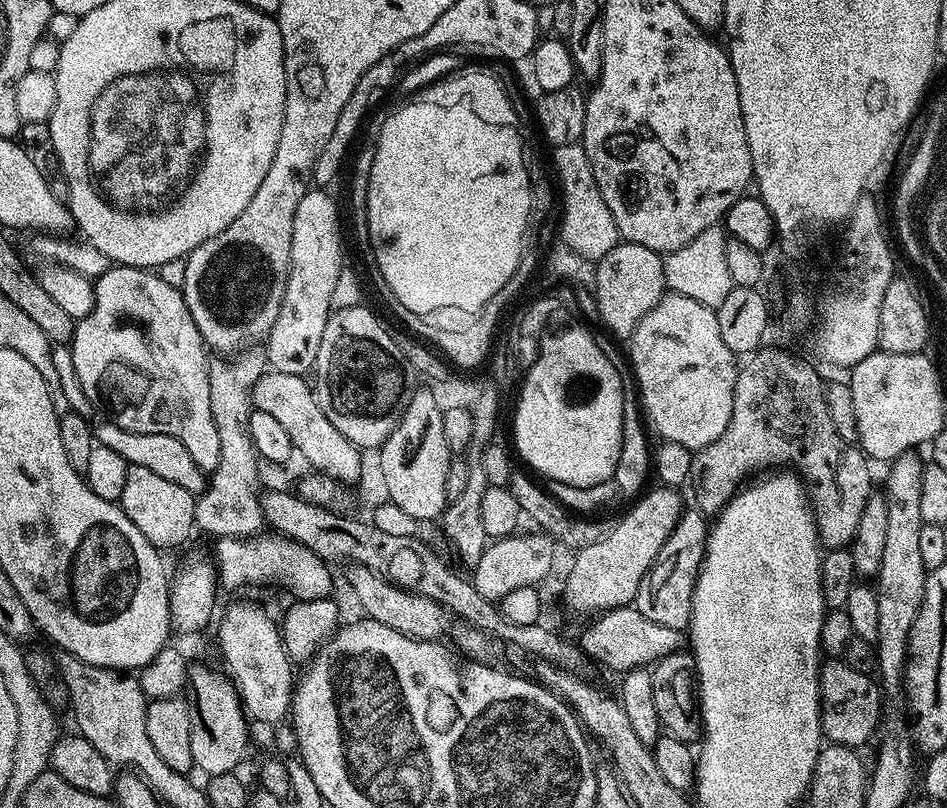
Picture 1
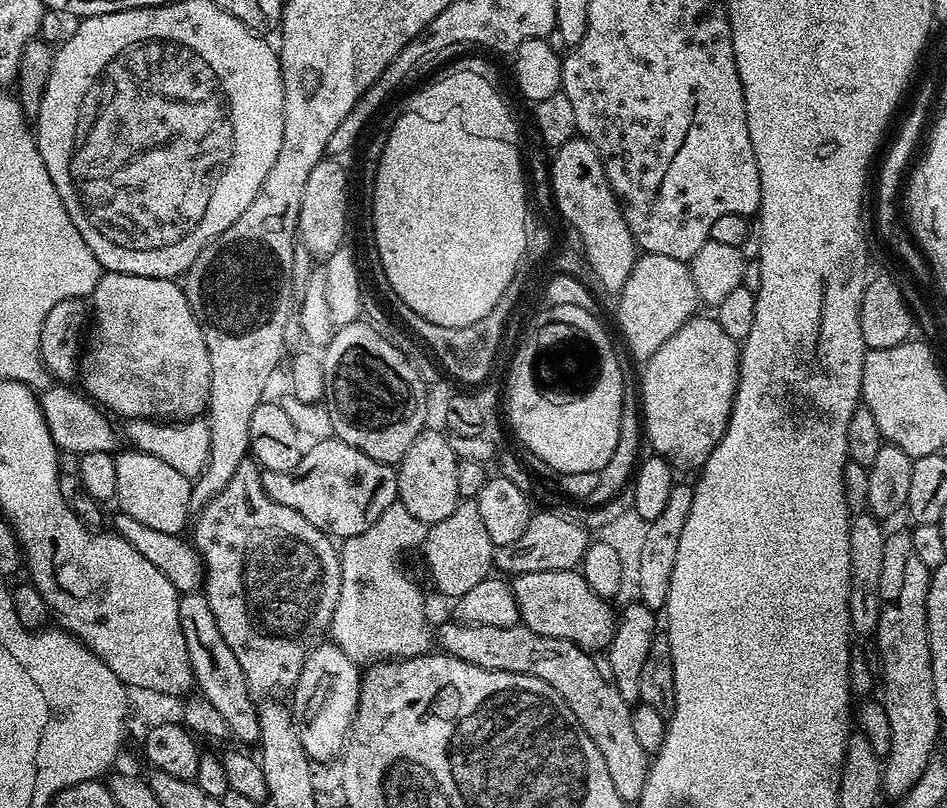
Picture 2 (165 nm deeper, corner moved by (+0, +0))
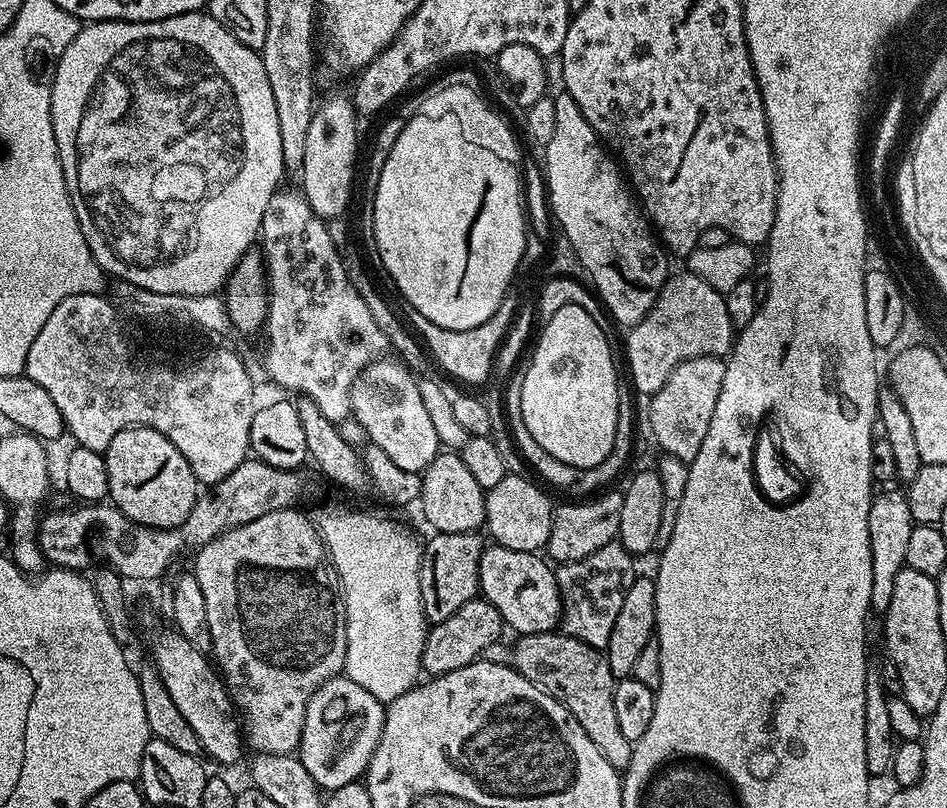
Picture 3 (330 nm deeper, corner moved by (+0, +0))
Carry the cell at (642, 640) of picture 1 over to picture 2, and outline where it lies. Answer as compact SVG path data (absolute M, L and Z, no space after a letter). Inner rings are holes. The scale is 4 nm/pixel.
M542 570L531 572L521 576L511 577L510 583L514 590L514 598L518 602L520 611L520 623L525 624L534 634L542 634L546 638L562 638L566 642L574 642L579 648L587 648L589 652L596 654L607 649L612 641L612 635L616 632L618 623L617 613L612 613L612 604L602 599L586 582L586 578L576 570Z

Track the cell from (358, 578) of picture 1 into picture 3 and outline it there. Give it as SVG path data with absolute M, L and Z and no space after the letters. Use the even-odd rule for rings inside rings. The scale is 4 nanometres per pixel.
M563 631L539 632L517 639L516 649L512 652L511 667L521 672L534 686L546 690L586 730L586 738L598 746L598 754L618 770L627 769L632 757L633 741L622 735L618 727L618 717L614 710L614 690L617 677L610 670L607 655L601 649L586 646L573 636L565 636Z

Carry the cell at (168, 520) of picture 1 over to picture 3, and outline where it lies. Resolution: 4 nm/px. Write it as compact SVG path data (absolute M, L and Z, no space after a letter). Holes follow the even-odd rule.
M127 428L114 434L104 452L104 461L110 474L111 503L134 522L177 528L190 514L198 495L196 475L190 470L190 462L178 454L178 446L158 434L158 430Z

